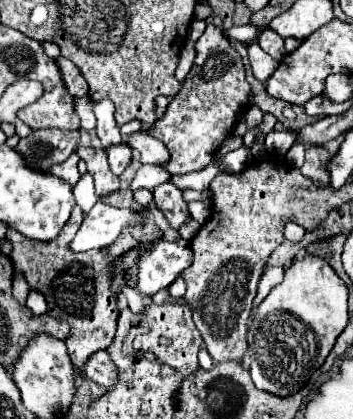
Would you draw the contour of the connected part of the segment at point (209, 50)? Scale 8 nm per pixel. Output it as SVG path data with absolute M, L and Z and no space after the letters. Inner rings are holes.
M207 26L203 36L195 42L195 62L187 74L183 88L167 106L163 118L159 118L147 134L161 140L171 158L167 162L169 174L191 174L203 170L221 142L233 132L237 116L249 106L251 86L245 80L245 68L241 56L225 38L217 26Z

